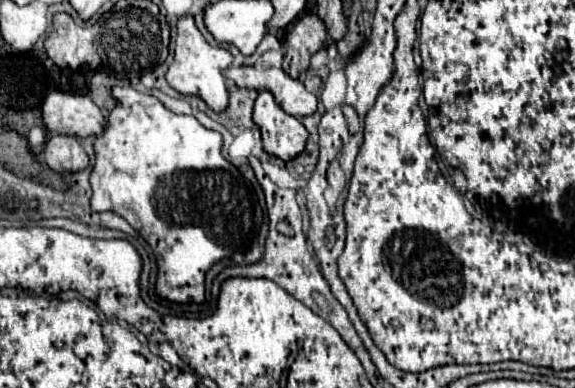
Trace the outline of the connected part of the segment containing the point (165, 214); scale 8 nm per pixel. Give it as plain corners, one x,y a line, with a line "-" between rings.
114,87
112,95
116,107
110,111
106,127
94,143
96,163
90,175
94,191
92,209
98,213
118,213
150,245
158,265
156,295
176,303
202,303
204,275
216,261
232,257
236,251
258,251
262,257
268,233
264,195
222,157
222,135
218,131
202,127
192,115
176,115
168,111
156,97
138,93
132,87

